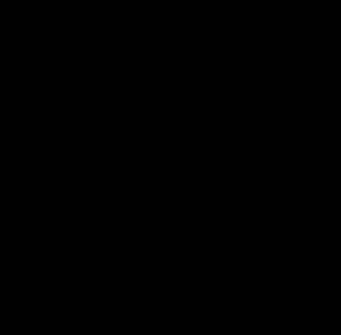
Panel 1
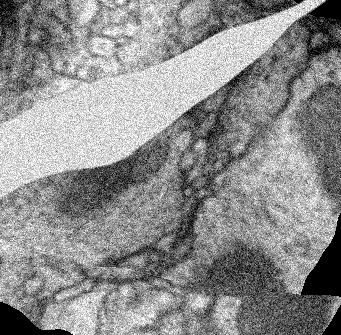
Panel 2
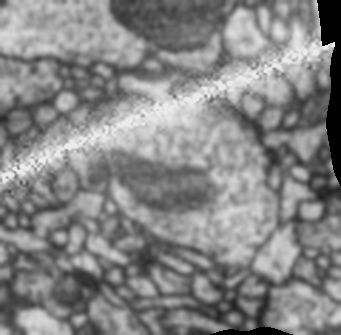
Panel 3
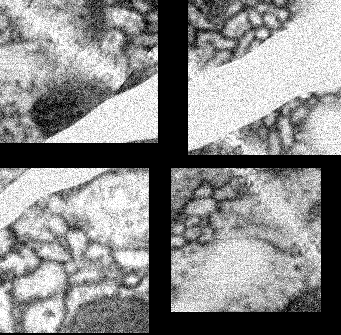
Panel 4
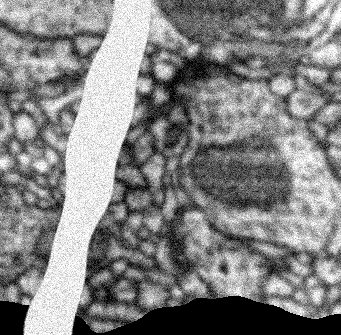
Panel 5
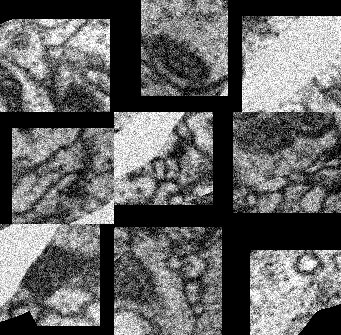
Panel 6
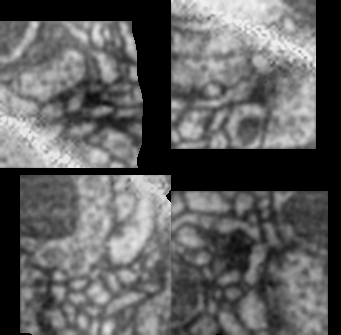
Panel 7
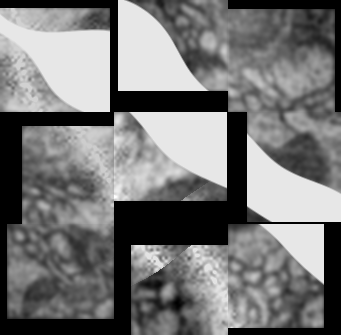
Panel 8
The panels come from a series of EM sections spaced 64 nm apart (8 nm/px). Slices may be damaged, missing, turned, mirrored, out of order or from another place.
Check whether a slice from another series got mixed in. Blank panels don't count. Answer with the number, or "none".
6

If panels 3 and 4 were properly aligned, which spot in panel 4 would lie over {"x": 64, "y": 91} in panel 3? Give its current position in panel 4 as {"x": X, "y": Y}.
{"x": 211, "y": 214}

